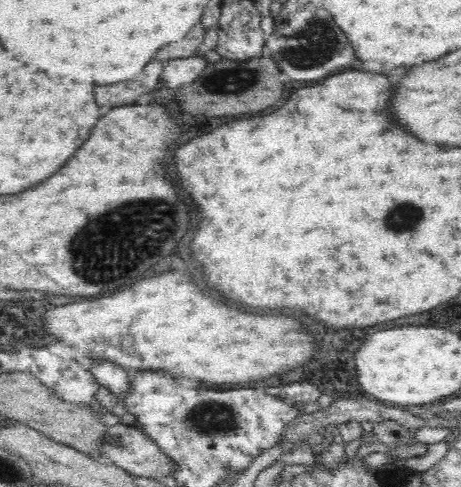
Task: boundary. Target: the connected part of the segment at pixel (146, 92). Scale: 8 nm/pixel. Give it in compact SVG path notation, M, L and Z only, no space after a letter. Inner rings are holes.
M158 60L148 62L144 72L136 76L134 80L128 80L128 84L112 84L112 86L96 86L96 102L98 106L128 106L148 98L159 88L162 64Z

